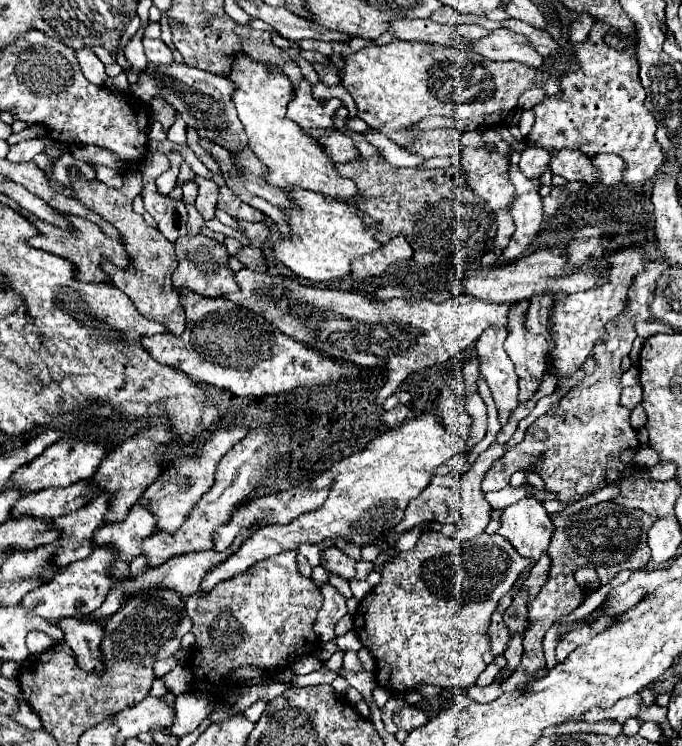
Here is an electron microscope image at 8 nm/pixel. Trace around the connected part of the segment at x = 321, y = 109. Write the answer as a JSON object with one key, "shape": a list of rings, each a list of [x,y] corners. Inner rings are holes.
{"shape":[[[303,79],[295,97],[288,104],[287,117],[295,121],[301,128],[327,129],[333,127],[333,111],[341,107],[343,101],[331,98],[326,101],[313,99],[309,83]],[[331,101],[331,103],[329,103]]]}

